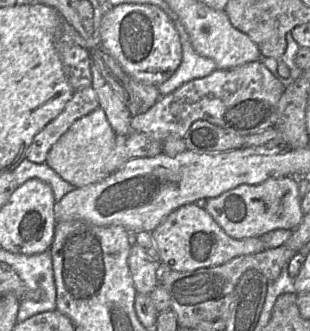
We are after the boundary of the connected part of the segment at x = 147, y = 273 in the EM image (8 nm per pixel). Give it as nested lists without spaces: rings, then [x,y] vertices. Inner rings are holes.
[[[132,241],[128,263],[136,291],[150,294],[158,284],[156,269],[159,262],[154,261],[141,246]]]

